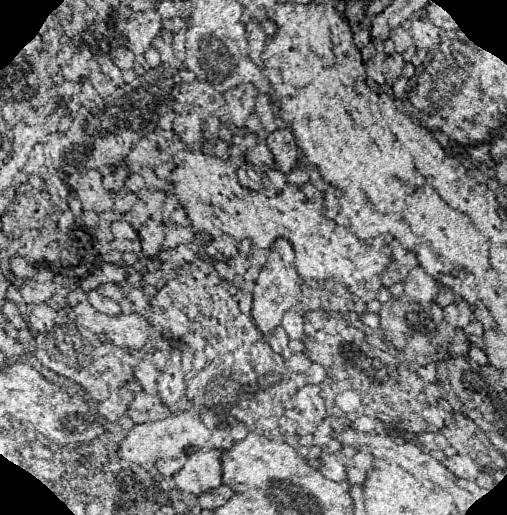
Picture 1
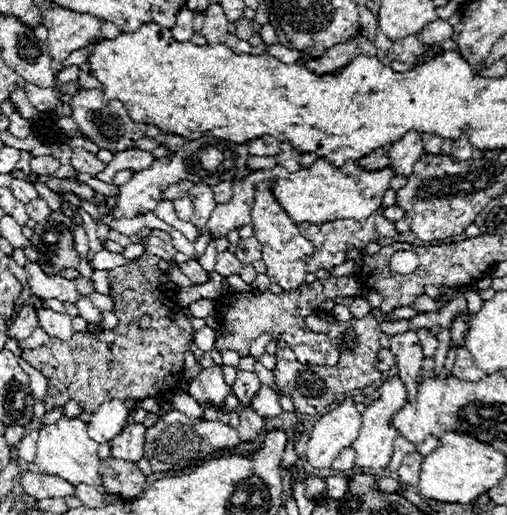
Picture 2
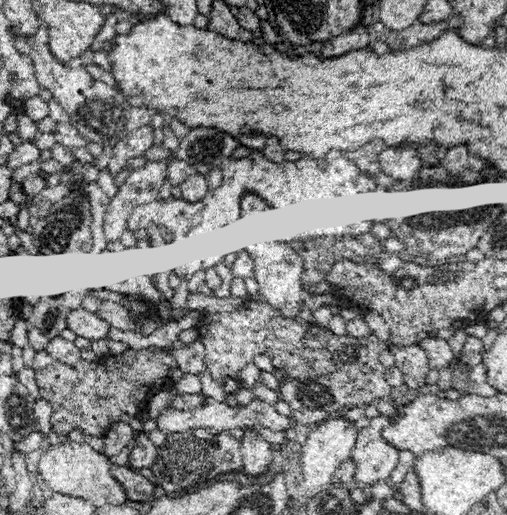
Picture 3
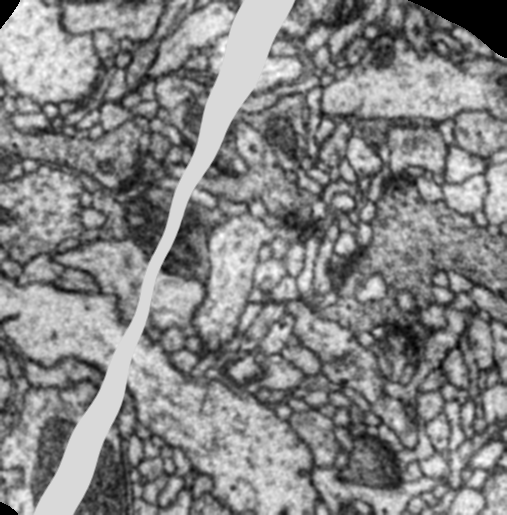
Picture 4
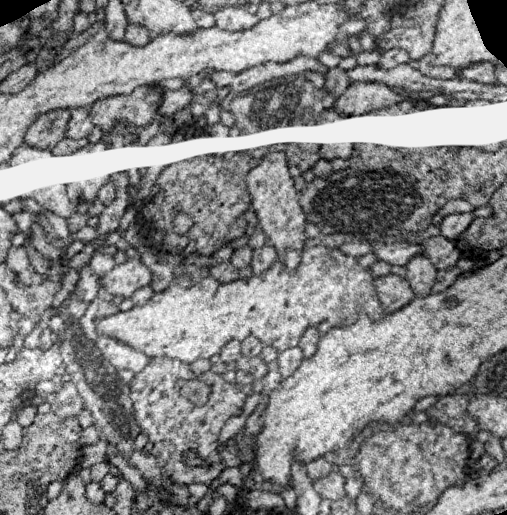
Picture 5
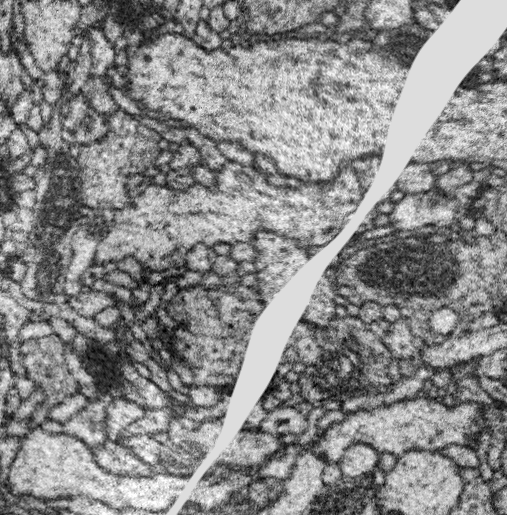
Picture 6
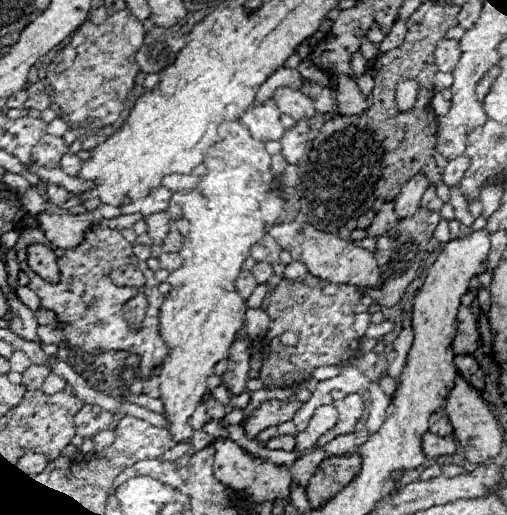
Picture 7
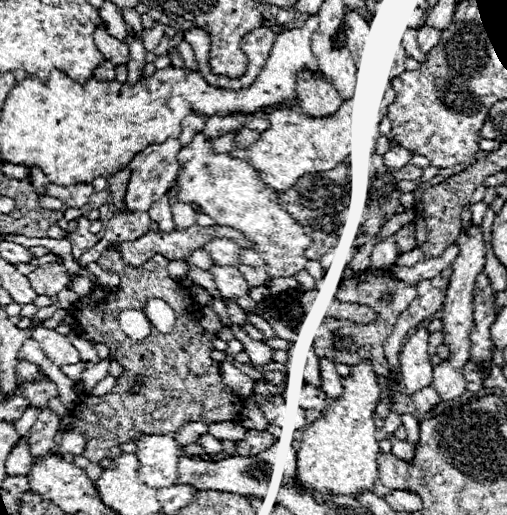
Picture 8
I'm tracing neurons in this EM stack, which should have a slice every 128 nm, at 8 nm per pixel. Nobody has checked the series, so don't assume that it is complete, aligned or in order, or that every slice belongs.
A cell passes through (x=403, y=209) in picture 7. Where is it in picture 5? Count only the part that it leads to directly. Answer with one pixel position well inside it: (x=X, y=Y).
(x=364, y=95)

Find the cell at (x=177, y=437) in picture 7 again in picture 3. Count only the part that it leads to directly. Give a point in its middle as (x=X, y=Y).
(x=329, y=184)

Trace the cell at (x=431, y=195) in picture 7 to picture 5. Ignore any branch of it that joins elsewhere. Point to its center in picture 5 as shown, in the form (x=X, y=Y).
(x=337, y=80)

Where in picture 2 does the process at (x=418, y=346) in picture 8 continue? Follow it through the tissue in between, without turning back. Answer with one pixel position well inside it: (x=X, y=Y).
(x=337, y=430)

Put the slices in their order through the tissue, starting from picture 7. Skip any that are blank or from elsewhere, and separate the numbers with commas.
7, 5, 6, 1, 3, 2, 4, 8

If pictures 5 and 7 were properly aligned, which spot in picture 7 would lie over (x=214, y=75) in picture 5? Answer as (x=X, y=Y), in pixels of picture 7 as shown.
(x=411, y=331)

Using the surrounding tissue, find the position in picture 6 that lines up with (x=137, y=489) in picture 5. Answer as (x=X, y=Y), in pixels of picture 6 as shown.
(x=45, y=101)

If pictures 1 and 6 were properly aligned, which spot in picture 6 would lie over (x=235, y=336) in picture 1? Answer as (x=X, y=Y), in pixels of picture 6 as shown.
(x=299, y=332)

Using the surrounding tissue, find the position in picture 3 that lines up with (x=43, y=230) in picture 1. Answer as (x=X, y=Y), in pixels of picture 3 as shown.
(x=82, y=386)

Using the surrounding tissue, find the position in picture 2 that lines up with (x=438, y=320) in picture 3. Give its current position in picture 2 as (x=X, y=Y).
(x=428, y=296)

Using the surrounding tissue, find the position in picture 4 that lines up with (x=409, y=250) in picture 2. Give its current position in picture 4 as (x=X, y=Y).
(x=99, y=177)

